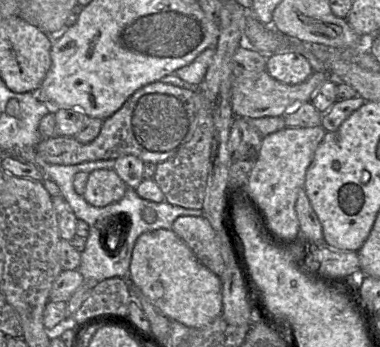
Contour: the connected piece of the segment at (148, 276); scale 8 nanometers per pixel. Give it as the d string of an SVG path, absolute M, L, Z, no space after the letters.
M172 230L148 231L137 238L128 281L171 321L189 328L202 328L221 316L220 278L205 267Z

